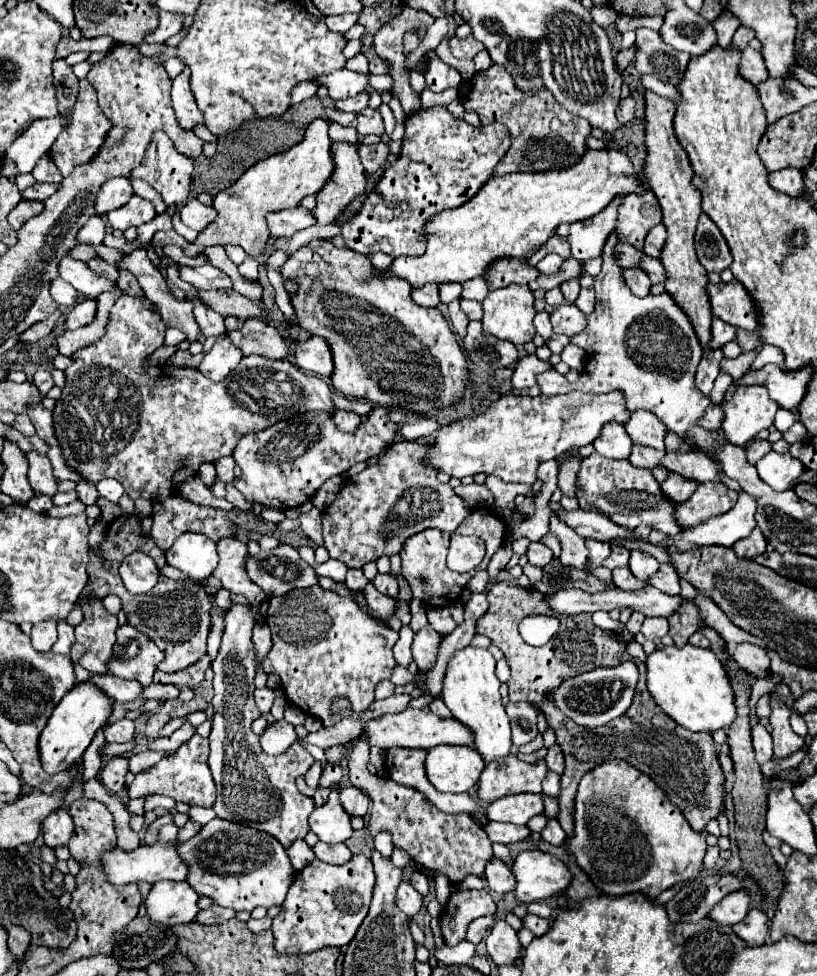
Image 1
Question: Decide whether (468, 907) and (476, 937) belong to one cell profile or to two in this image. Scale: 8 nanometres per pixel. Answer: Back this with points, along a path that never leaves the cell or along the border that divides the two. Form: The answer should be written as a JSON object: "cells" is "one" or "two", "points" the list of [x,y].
{"cells":"two","points":[[465,940],[468,925],[472,921],[474,921],[474,919],[479,919],[480,917],[485,916],[495,916]]}

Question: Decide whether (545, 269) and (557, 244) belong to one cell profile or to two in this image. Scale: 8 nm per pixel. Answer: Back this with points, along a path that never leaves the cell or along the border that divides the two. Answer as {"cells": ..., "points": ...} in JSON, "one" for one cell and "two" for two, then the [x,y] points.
{"cells":"two","points":[[535,267],[538,264],[538,261],[541,261],[547,254],[550,253],[558,254],[560,255],[560,257],[562,257],[562,259],[565,260]]}

